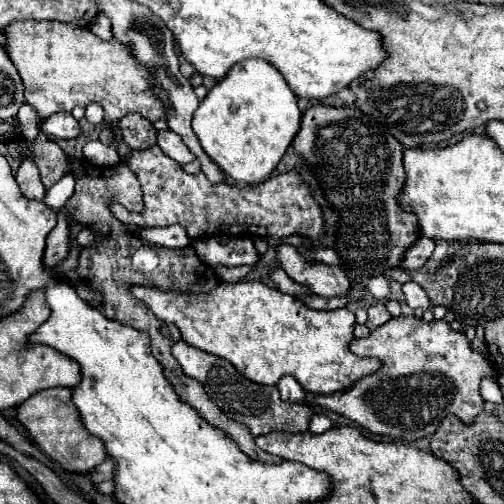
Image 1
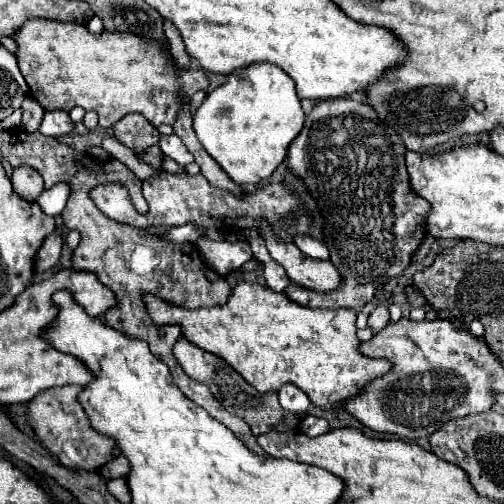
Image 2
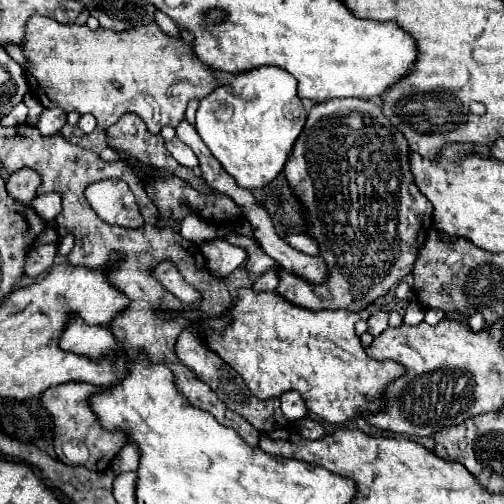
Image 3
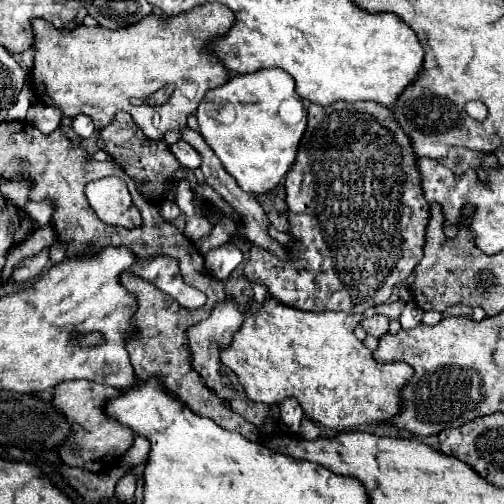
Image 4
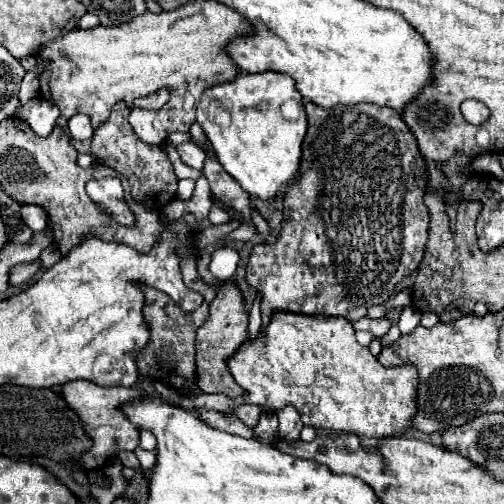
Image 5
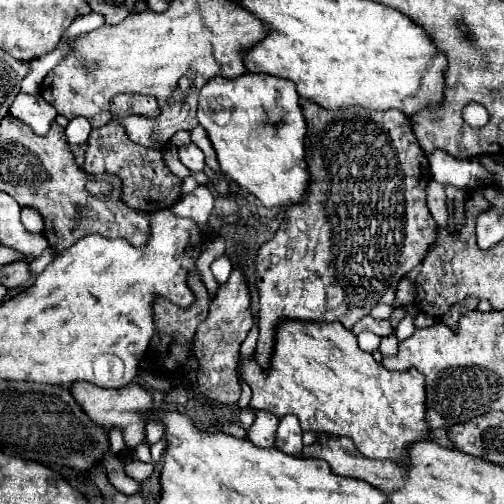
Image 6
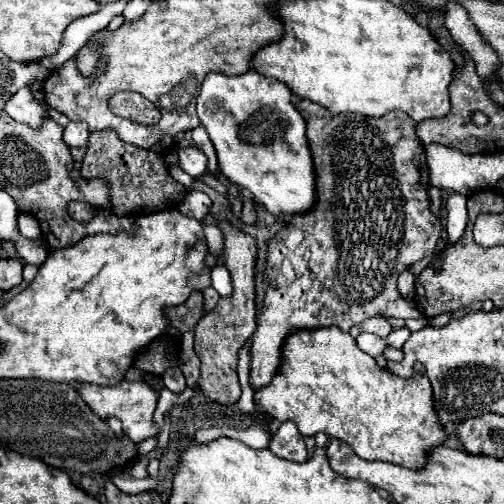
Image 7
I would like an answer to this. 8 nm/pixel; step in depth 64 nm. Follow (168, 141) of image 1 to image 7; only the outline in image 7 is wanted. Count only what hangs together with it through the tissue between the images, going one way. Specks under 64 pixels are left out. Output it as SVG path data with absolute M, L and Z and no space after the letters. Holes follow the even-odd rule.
M186 146L186 148L180 148L178 150L178 156L180 156L180 168L190 174L194 180L198 180L202 174L206 174L206 156L204 152L200 152L196 146Z

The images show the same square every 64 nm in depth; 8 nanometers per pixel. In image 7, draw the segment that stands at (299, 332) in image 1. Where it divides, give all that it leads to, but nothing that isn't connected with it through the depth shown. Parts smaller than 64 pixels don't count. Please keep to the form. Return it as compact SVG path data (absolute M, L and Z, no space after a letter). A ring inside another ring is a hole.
M336 326L292 334L282 348L282 368L278 376L274 376L272 384L254 394L254 402L278 422L292 420L302 436L324 432L330 438L346 442L364 460L384 460L410 470L422 470L430 448L440 446L448 438L434 410L430 380L426 376L402 380L392 372L382 370L372 356L356 346L350 334L340 332Z

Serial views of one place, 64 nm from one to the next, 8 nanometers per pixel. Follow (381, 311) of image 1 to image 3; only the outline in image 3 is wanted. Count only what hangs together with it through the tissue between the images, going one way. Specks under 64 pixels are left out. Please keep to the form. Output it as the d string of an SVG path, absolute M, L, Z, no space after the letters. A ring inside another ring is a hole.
M374 312L368 318L368 332L372 336L378 336L380 332L384 332L388 328L388 312Z

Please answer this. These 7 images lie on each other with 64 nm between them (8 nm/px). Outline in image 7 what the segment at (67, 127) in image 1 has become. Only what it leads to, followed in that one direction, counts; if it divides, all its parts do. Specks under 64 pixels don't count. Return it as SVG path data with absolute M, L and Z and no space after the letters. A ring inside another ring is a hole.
M20 88L20 92L16 92L4 106L4 112L8 116L12 116L14 120L18 122L24 122L24 124L32 124L34 128L38 128L44 118L48 116L46 110L34 100L32 92L28 88Z

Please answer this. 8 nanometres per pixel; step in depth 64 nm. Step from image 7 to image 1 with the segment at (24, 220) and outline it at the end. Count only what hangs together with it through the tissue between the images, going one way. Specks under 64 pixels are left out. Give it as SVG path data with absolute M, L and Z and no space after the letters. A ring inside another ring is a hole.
M64 176L60 182L56 182L52 188L46 190L46 196L44 196L44 204L54 210L54 212L60 212L66 204L66 200L72 196L74 192L74 178L72 176Z

